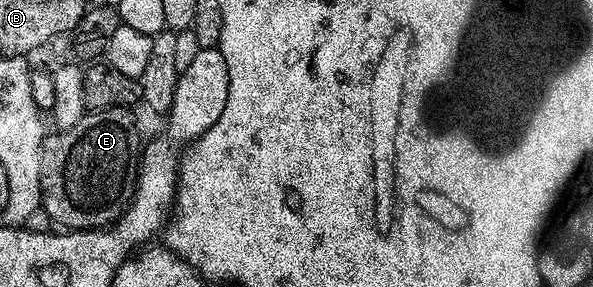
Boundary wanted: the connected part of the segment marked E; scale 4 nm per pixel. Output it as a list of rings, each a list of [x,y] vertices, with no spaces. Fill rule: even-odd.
[[[115,106],[109,110],[93,110],[85,113],[82,120],[78,120],[78,124],[74,124],[74,128],[69,130],[56,130],[49,133],[44,140],[44,147],[40,153],[40,204],[43,210],[48,214],[49,223],[58,225],[60,228],[68,230],[95,230],[97,228],[107,228],[112,225],[116,219],[124,214],[125,208],[132,203],[132,197],[136,191],[136,180],[140,177],[140,155],[142,153],[142,141],[140,142],[140,130],[136,127],[136,118],[132,115],[131,109]]]

